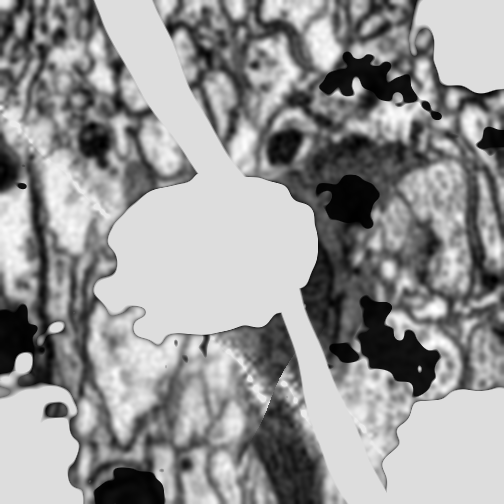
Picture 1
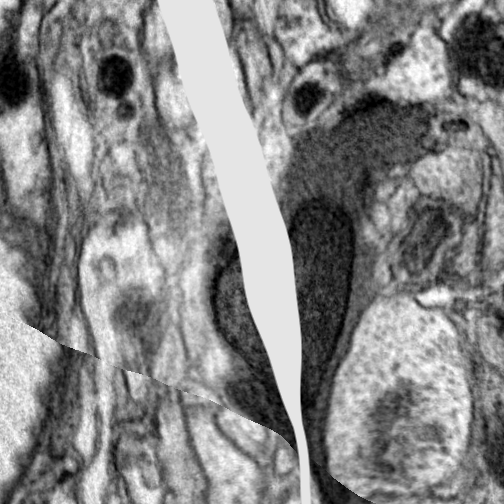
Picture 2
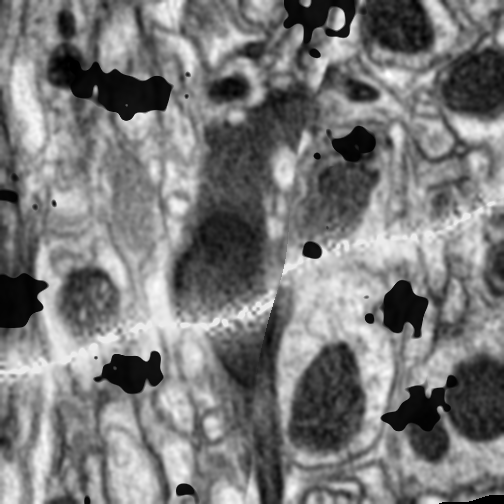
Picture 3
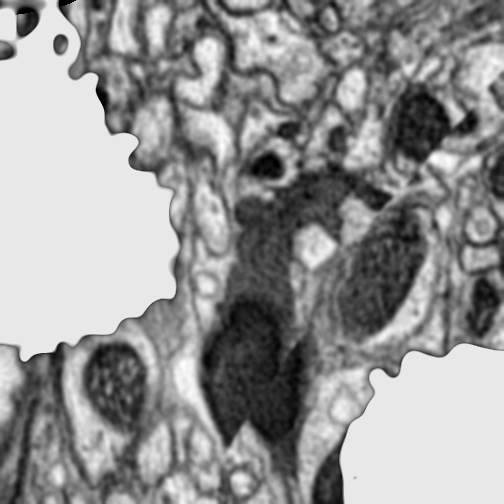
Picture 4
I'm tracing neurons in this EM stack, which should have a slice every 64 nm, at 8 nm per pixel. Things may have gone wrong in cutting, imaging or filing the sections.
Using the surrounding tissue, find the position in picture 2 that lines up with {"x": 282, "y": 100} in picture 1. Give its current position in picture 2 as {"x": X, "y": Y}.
{"x": 303, "y": 55}

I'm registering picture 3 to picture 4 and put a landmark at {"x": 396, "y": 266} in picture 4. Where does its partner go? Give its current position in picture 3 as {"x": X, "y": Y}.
{"x": 352, "y": 183}

